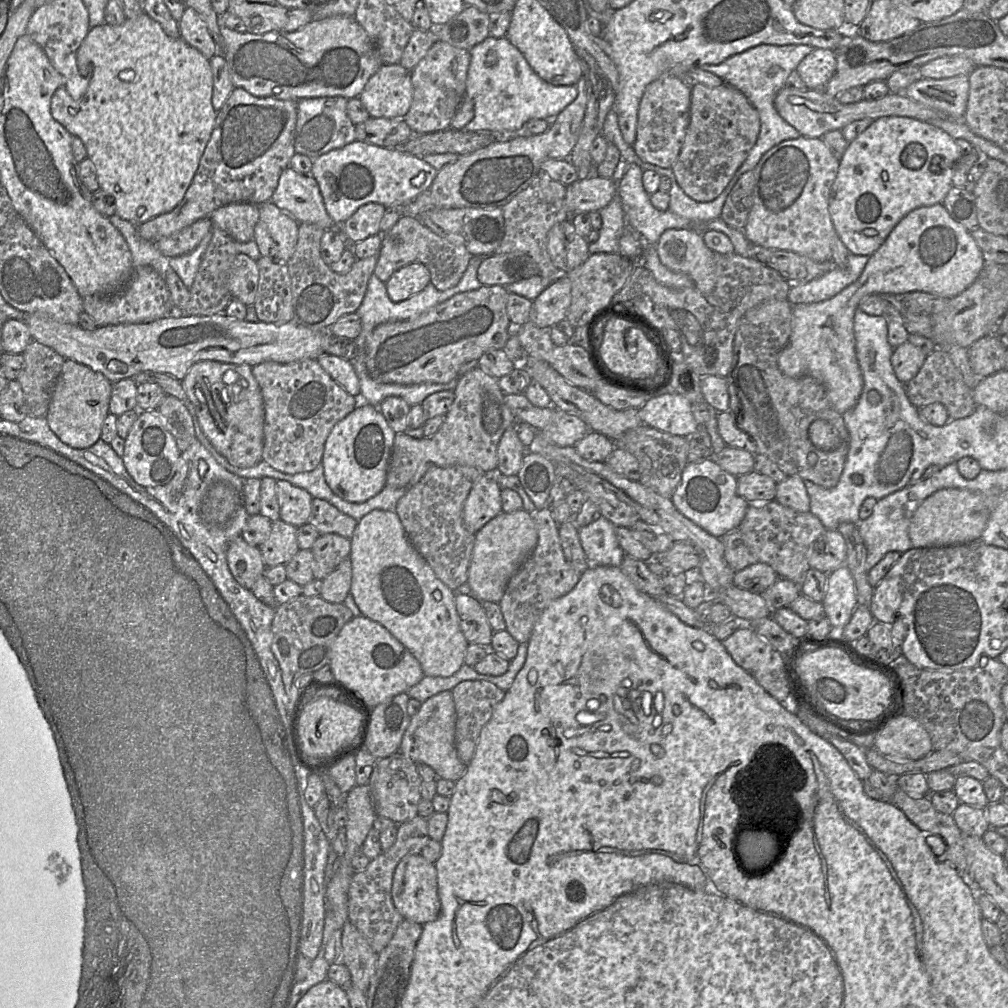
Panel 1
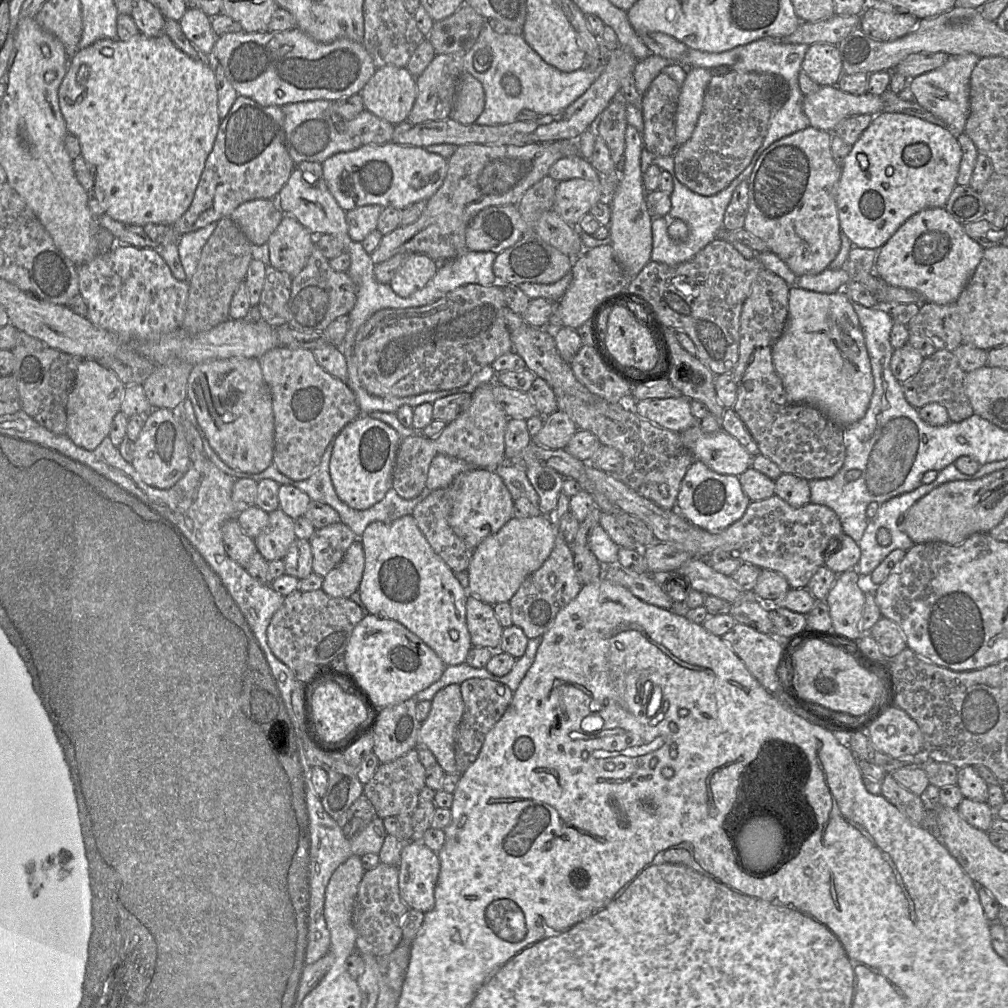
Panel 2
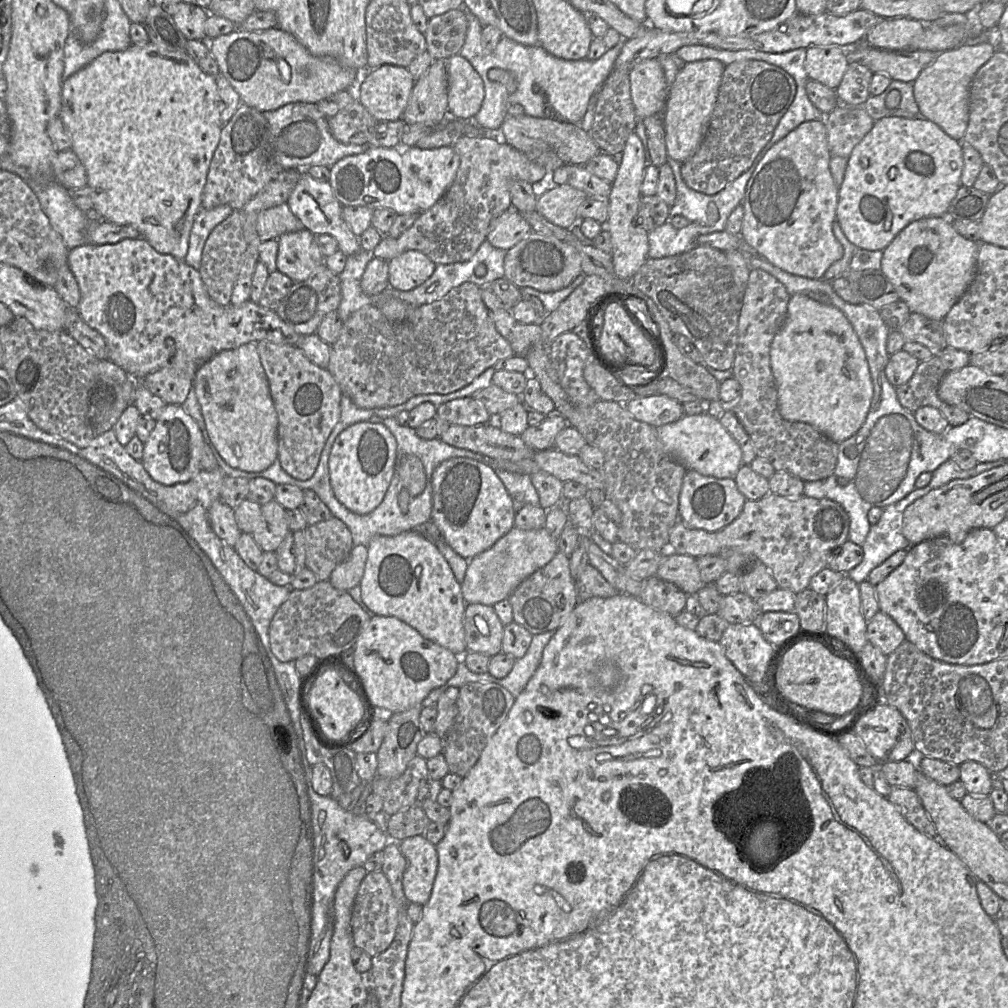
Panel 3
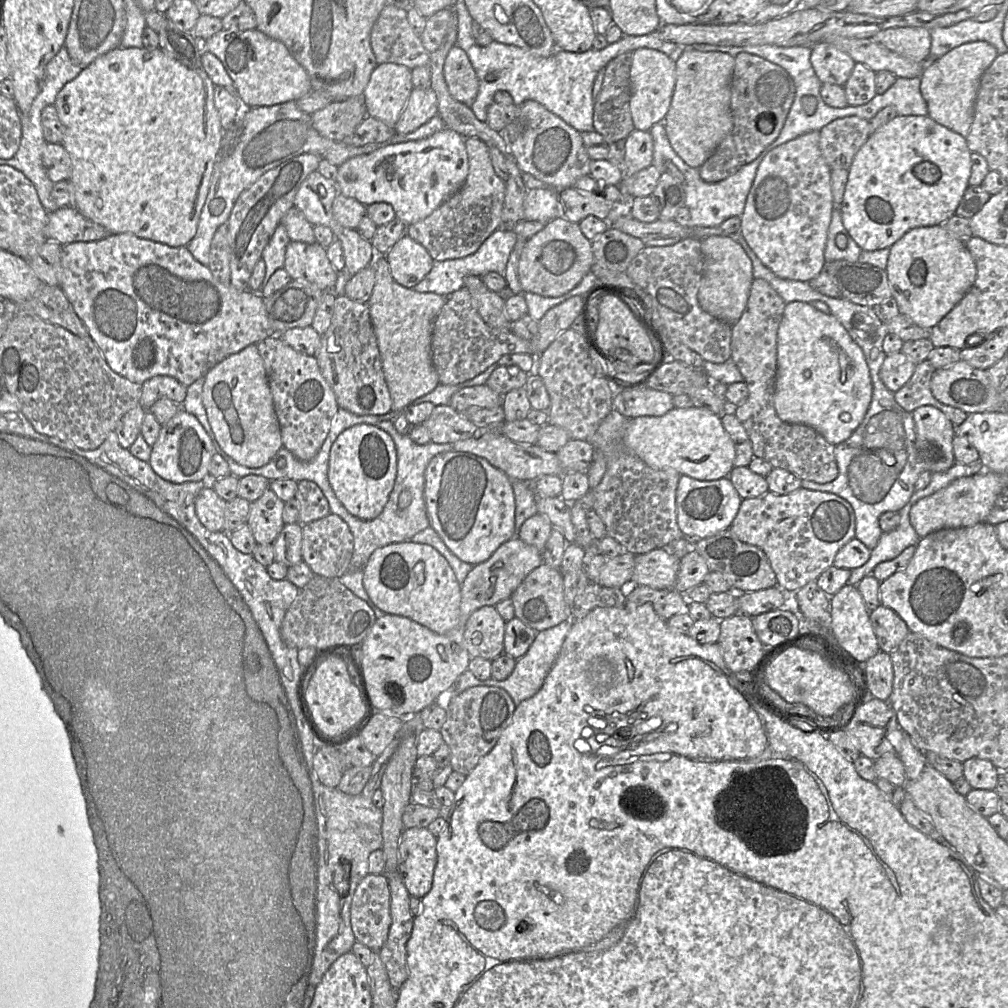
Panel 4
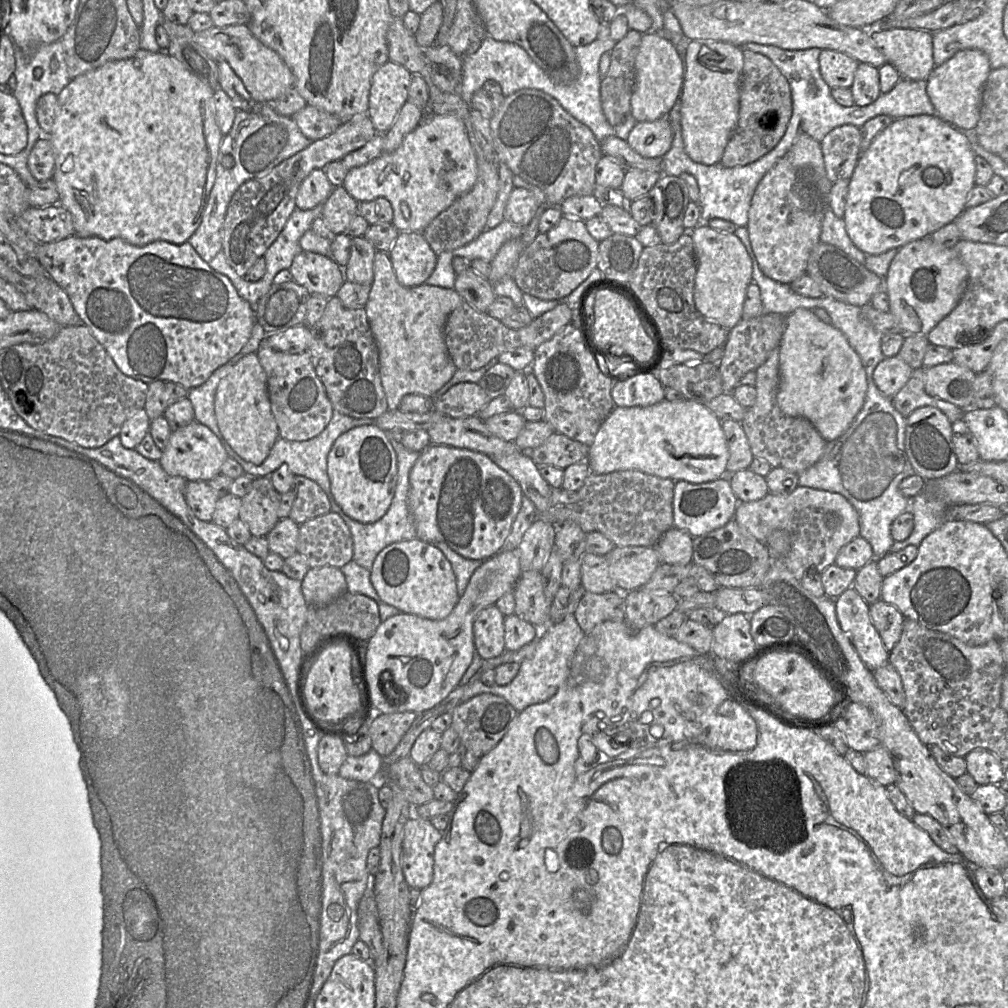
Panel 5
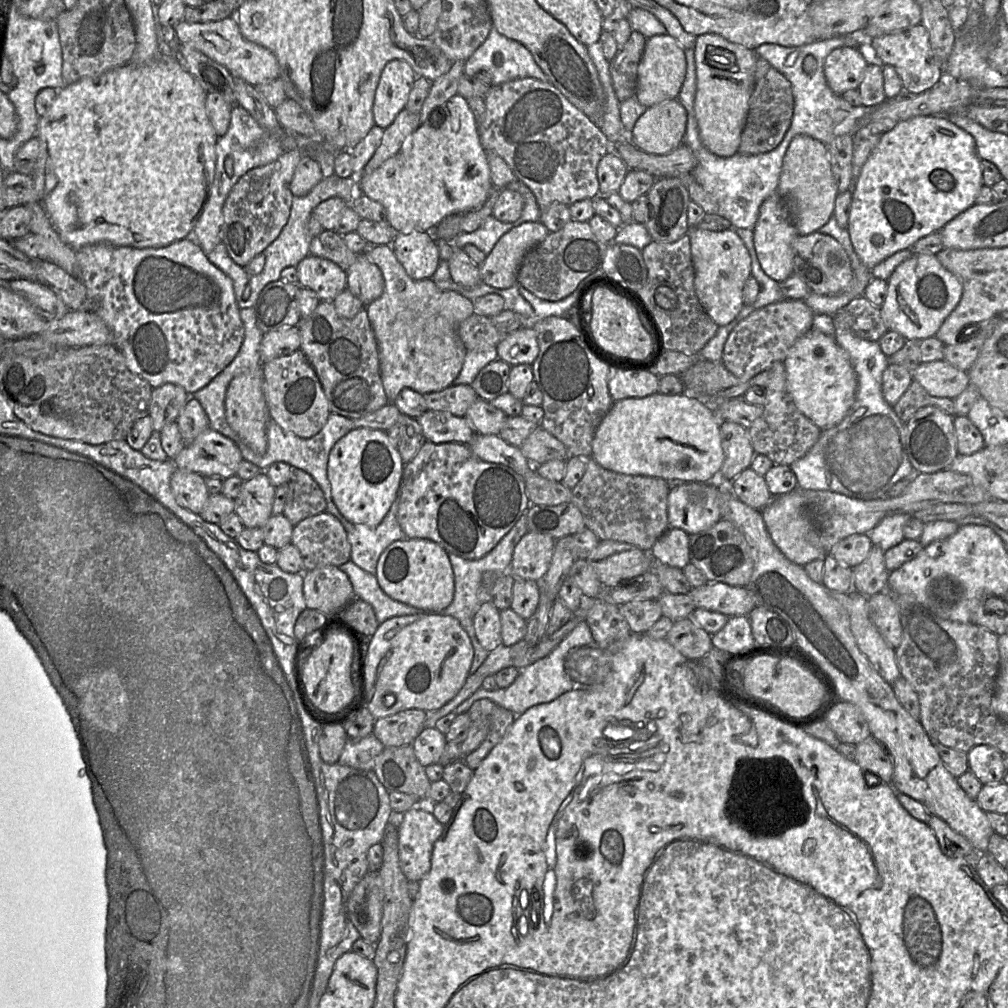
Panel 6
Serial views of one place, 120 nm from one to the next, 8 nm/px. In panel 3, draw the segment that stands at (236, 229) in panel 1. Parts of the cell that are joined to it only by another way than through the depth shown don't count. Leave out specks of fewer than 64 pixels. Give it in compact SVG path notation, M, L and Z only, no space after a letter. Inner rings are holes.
M287 203L259 213L256 230L262 242L278 239L281 235L303 229L301 221L293 214Z

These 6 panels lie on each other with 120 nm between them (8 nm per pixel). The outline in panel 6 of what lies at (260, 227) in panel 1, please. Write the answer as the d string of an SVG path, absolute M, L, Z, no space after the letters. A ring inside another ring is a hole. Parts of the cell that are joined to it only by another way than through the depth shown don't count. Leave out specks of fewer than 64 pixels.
M307 255L296 266L298 285L309 288L321 301L333 301L347 289L347 272L331 260Z

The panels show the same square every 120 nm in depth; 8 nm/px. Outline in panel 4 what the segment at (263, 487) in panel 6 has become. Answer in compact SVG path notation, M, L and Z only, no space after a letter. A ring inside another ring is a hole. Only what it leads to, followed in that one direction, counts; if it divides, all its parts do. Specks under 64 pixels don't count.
M270 488L250 503L247 524L258 544L272 544L283 529L284 503Z

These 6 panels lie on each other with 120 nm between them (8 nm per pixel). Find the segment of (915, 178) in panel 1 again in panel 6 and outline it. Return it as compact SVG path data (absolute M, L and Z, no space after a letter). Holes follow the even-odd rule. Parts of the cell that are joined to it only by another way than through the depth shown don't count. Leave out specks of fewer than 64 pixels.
M944 115L915 116L897 122L891 130L881 137L863 165L861 173L853 185L852 203L847 230L855 252L861 261L872 270L873 266L895 252L903 249L912 249L913 244L918 239L932 232L939 231L951 219L975 204L976 197L983 185L981 159L977 154L976 143L971 134L950 122Z

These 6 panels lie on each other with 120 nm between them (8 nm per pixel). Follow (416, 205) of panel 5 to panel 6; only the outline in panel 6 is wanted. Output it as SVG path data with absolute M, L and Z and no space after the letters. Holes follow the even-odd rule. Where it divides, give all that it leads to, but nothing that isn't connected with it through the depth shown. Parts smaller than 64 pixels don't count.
M456 94L432 115L433 121L440 117L438 126L427 119L394 156L373 172L357 177L357 192L384 206L387 222L395 233L432 232L446 216L482 207L491 191L496 189L467 100Z

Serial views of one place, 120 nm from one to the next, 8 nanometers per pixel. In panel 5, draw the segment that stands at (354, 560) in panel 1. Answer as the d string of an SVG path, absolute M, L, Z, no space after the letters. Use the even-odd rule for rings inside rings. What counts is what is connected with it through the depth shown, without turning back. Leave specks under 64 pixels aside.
M417 537L393 543L381 550L370 569L370 580L383 602L401 613L430 620L445 619L459 600L450 562L434 544Z

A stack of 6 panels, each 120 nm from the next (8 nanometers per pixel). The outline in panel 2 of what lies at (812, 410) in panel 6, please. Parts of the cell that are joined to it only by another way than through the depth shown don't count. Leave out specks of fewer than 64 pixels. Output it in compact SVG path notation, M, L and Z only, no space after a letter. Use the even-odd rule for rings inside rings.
M790 286L786 325L772 346L772 363L793 403L810 405L843 428L865 416L874 378L857 314L844 292L824 294Z

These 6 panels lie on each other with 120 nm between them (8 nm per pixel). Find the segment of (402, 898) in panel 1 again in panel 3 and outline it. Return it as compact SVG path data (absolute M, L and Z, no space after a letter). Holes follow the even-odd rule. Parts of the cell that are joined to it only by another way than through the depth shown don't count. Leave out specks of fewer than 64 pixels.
M415 835L399 842L406 859L403 875L404 894L409 903L425 905L430 899L438 869L435 845L424 835Z

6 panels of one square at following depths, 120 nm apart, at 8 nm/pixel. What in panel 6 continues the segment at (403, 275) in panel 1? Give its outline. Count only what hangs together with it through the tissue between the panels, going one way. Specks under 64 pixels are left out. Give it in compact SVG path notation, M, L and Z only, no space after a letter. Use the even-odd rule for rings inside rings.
M430 232L398 233L391 247L407 274L414 280L430 279L441 260L436 239Z

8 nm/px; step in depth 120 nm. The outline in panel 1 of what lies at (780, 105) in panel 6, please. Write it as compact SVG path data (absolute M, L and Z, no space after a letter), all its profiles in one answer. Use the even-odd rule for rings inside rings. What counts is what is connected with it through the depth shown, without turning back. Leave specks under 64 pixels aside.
M697 83L691 87L691 102L690 102L690 124L687 129L686 137L684 144L681 148L678 159L672 166L672 171L675 176L675 179L681 189L684 191L686 195L697 202L710 202L717 198L722 191L726 188L730 180L733 178L736 171L740 168L743 162L748 157L751 149L755 145L758 135L760 132L760 117L757 110L753 107L753 105L749 102L747 97L737 88L730 86L726 83L723 83L718 87L708 87L704 84Z

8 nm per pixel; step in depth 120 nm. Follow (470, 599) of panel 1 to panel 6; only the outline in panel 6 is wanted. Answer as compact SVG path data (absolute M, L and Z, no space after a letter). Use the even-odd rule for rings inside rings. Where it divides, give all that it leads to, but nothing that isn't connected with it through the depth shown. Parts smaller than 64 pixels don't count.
M490 601L481 604L473 625L479 643L488 652L502 644L500 611Z

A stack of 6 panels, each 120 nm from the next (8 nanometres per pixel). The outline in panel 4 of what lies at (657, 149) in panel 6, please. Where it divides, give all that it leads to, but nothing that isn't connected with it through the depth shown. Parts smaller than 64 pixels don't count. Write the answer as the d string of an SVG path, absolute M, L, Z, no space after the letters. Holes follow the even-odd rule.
M634 131L627 137L622 166L623 178L652 165L654 141L650 131Z

